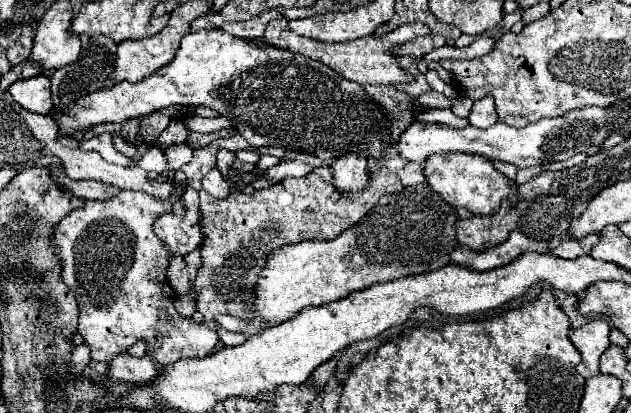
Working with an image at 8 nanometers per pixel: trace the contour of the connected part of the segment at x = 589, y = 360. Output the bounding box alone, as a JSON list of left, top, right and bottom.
[570,319,610,379]

